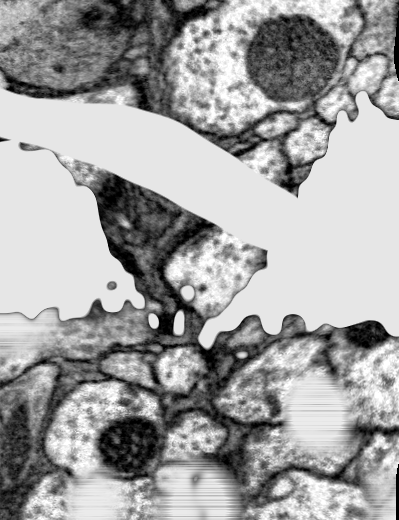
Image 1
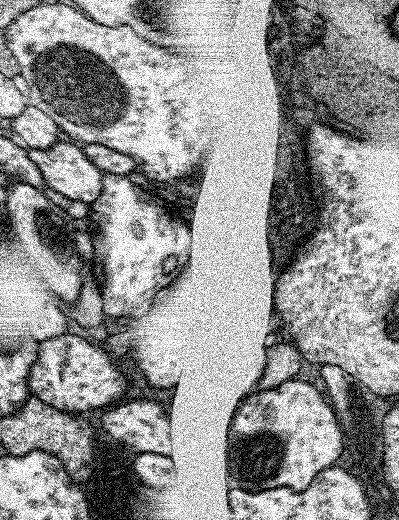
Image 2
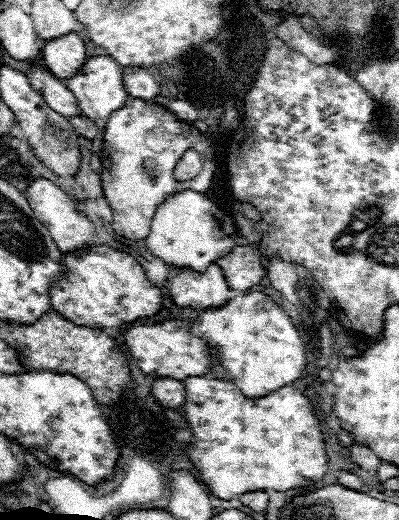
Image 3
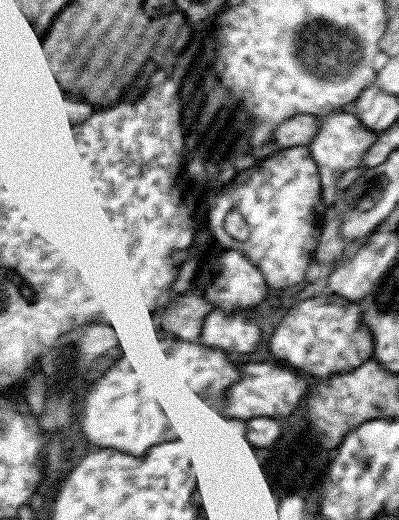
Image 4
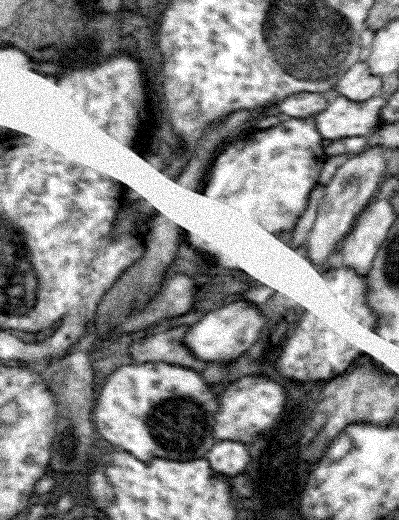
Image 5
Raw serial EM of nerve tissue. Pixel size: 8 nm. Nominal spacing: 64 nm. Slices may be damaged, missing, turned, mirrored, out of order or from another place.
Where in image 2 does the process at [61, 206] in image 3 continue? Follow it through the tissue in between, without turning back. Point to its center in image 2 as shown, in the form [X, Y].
[45, 321]

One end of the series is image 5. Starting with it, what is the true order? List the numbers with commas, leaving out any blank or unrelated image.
5, 1, 2, 4, 3

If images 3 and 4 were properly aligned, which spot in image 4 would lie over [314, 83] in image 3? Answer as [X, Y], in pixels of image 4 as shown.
[133, 122]

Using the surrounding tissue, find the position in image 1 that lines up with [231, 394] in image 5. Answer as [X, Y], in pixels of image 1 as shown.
[183, 421]

